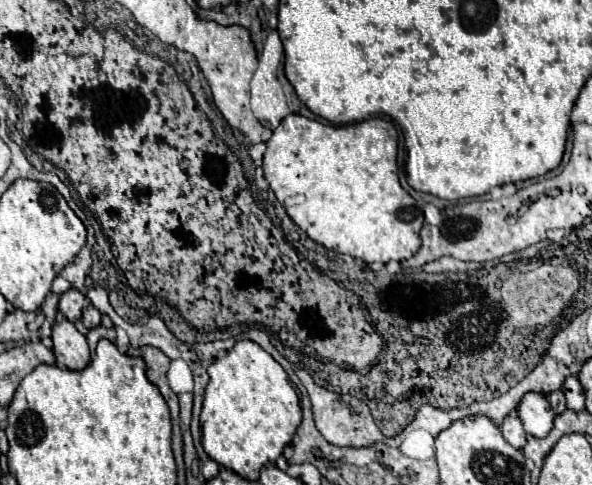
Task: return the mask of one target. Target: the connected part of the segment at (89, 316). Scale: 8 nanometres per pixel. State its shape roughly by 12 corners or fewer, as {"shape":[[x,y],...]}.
{"shape":[[90,304],[82,312],[82,324],[90,330],[100,324],[100,312]]}

